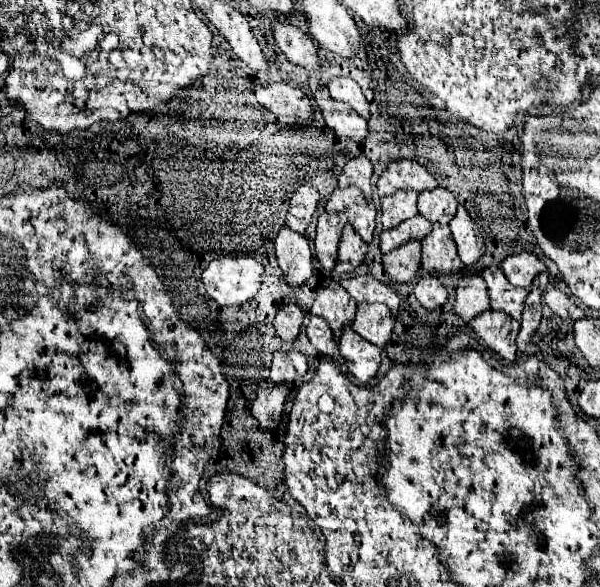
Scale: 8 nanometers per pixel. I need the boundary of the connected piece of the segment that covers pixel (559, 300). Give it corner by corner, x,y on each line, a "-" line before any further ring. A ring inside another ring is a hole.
550,288
544,294
544,302
564,320
580,320
580,318
584,318
584,310
580,306
576,306
572,302
572,298
566,292
558,290
558,288

